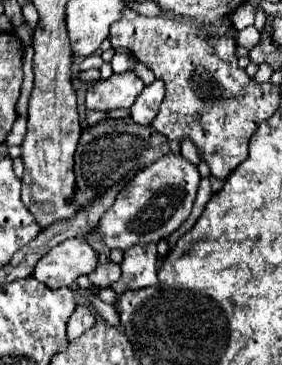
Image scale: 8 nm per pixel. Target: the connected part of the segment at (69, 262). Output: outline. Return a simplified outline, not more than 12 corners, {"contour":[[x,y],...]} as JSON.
{"contour":[[85,239],[55,245],[33,277],[51,289],[89,275],[99,253]]}

